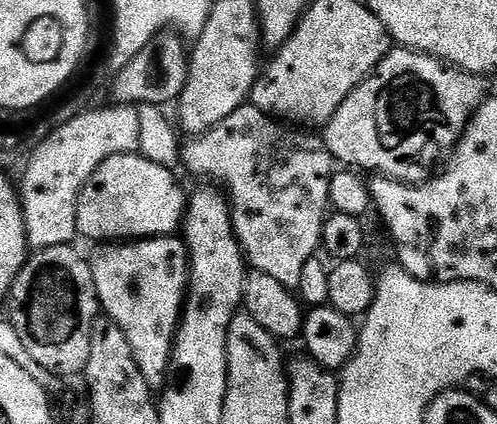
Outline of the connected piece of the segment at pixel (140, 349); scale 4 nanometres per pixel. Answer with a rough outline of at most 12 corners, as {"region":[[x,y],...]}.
{"region":[[175,235],[111,241],[89,262],[106,318],[164,386],[189,298]]}

